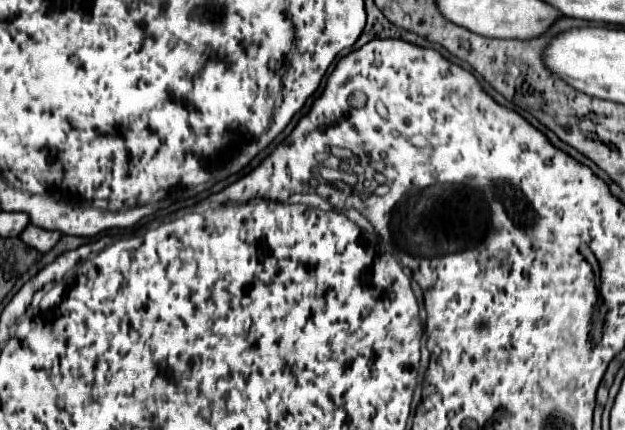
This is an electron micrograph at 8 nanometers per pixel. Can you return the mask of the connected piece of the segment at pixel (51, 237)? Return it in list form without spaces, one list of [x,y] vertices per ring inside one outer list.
[[[28,224],[26,226],[26,230],[20,234],[20,238],[28,244],[28,246],[32,246],[32,248],[36,248],[38,252],[50,252],[54,246],[56,246],[56,242],[62,238],[62,232],[58,232],[58,230],[44,230],[44,228],[40,228],[40,226],[34,226],[34,224]]]

